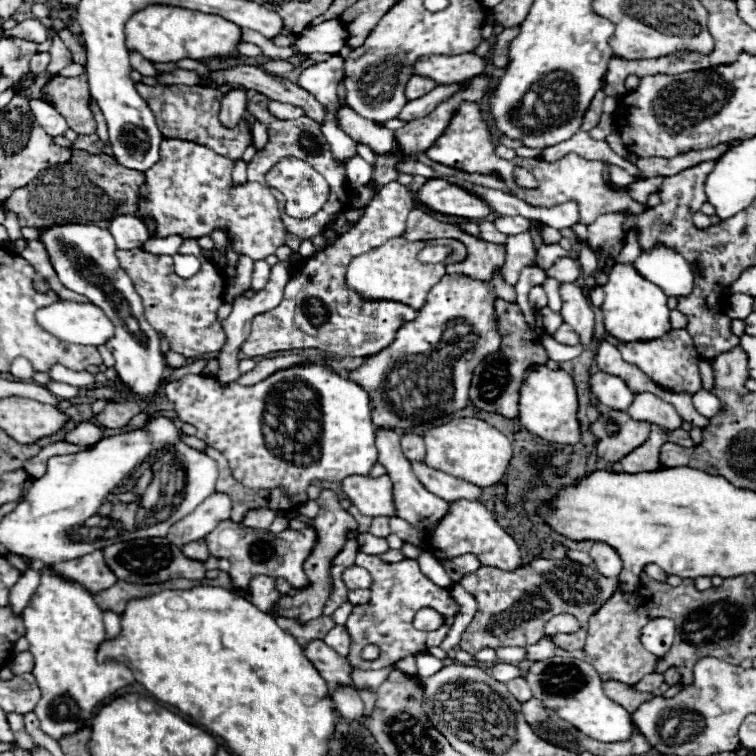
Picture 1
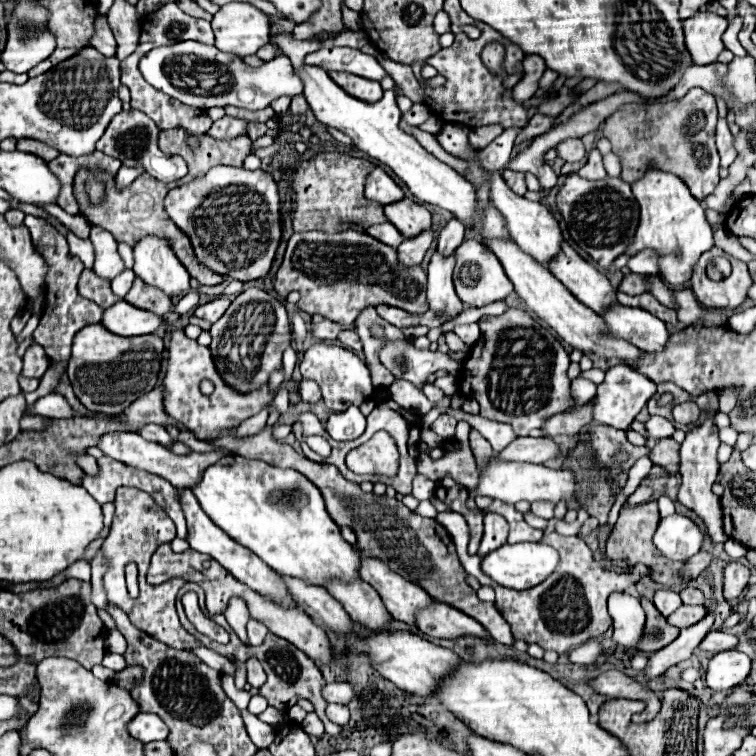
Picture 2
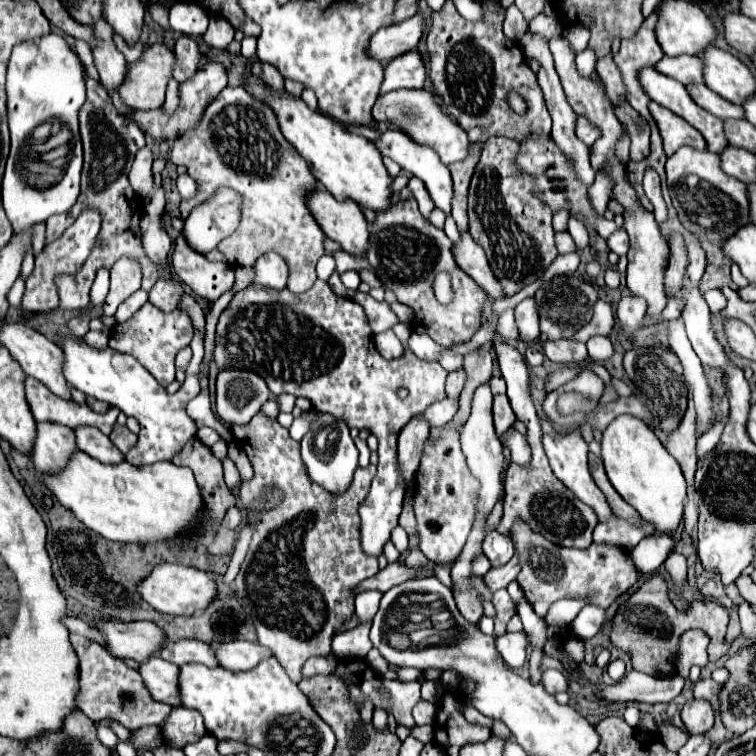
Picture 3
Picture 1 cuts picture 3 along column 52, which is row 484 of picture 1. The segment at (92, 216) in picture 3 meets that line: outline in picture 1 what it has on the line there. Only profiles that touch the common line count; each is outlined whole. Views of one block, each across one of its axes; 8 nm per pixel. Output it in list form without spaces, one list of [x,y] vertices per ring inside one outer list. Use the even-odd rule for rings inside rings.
[[[312,362],[308,366],[296,366],[294,370],[276,372],[264,382],[248,388],[236,382],[222,386],[214,376],[188,374],[166,386],[166,398],[174,404],[174,410],[182,422],[196,426],[196,438],[226,456],[232,476],[242,486],[266,490],[284,486],[298,504],[308,502],[306,488],[314,480],[338,482],[352,474],[370,476],[370,468],[378,462],[378,450],[374,444],[376,428],[370,416],[368,394],[356,382],[336,374],[324,362]]]

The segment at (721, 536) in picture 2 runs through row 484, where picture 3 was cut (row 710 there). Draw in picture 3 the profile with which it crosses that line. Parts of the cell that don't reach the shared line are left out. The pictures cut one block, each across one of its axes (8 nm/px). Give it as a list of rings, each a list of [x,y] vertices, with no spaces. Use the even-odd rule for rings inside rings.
[[[688,700],[680,712],[684,730],[694,734],[706,734],[714,724],[714,710],[706,700]]]

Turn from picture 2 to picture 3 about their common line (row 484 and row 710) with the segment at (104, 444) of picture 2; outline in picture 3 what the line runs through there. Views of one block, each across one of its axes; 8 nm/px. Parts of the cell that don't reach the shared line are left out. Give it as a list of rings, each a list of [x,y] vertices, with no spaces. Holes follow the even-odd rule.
[[[184,706],[172,708],[172,714],[166,718],[160,730],[164,740],[174,748],[184,748],[190,742],[200,740],[206,732],[200,712]]]

